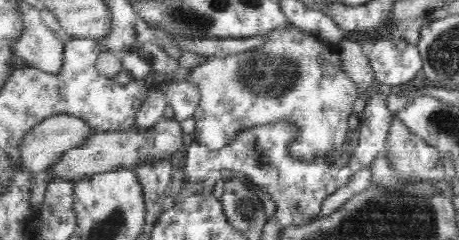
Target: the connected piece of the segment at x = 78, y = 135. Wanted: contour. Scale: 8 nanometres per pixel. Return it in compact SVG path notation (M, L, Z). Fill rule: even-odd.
M53 115L31 128L19 141L23 172L41 172L57 164L71 149L79 148L95 134L93 125L73 115Z

